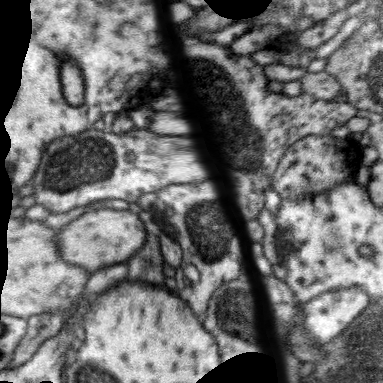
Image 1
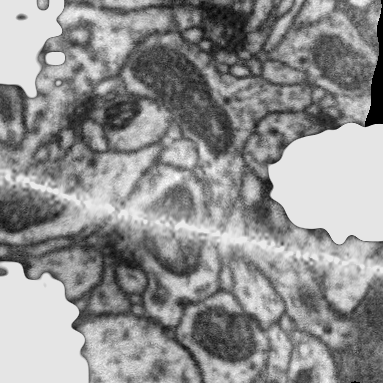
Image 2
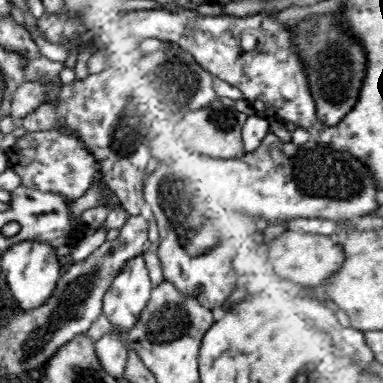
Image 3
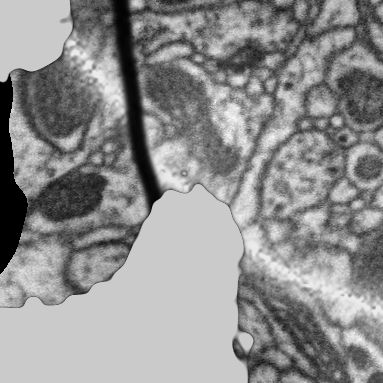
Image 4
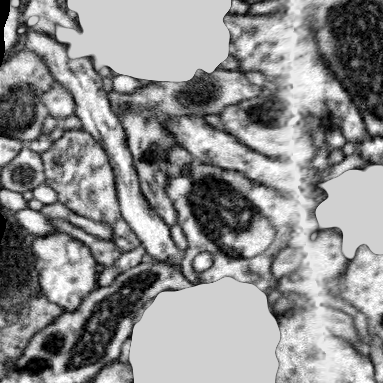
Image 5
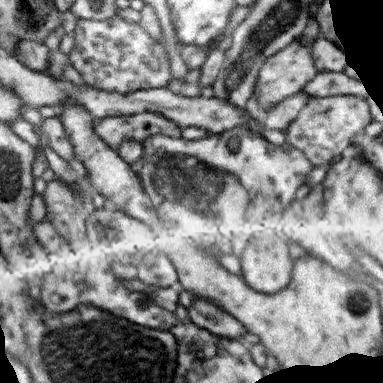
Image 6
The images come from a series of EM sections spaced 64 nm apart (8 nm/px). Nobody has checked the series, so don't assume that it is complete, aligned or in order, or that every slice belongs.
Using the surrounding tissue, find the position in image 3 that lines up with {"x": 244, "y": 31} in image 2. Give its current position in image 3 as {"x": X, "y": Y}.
{"x": 79, "y": 28}

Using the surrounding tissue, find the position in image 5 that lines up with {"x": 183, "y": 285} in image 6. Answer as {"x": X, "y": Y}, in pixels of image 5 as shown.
{"x": 321, "y": 165}

